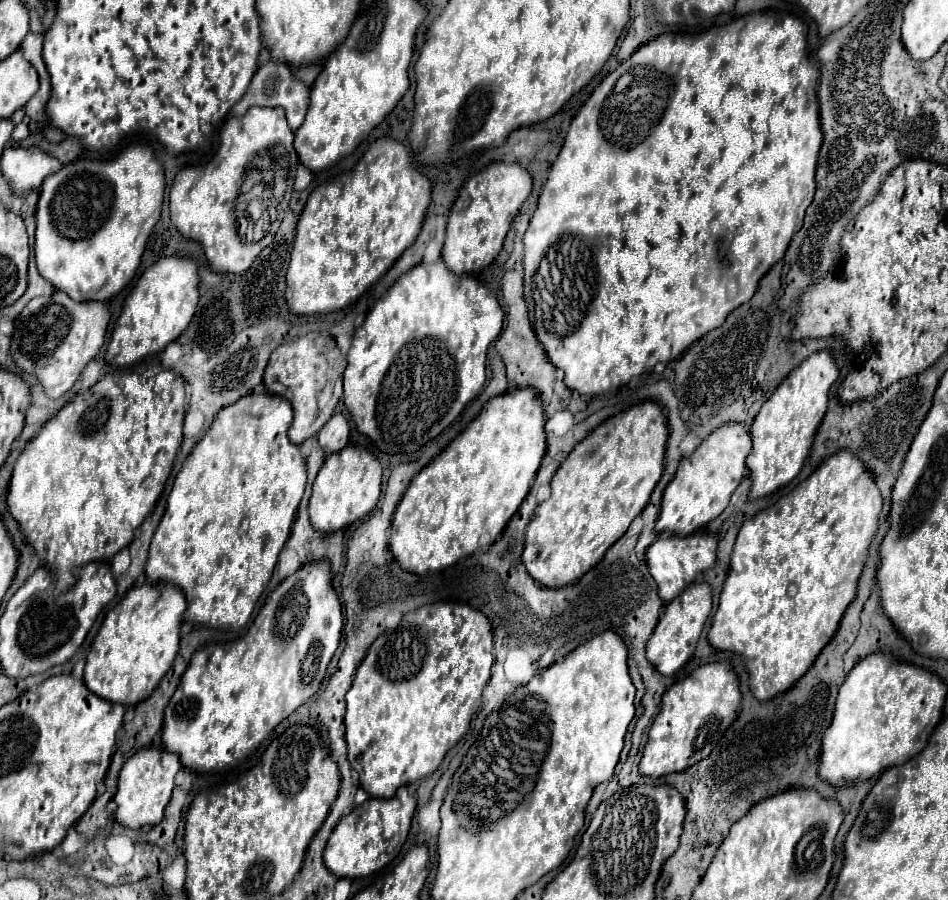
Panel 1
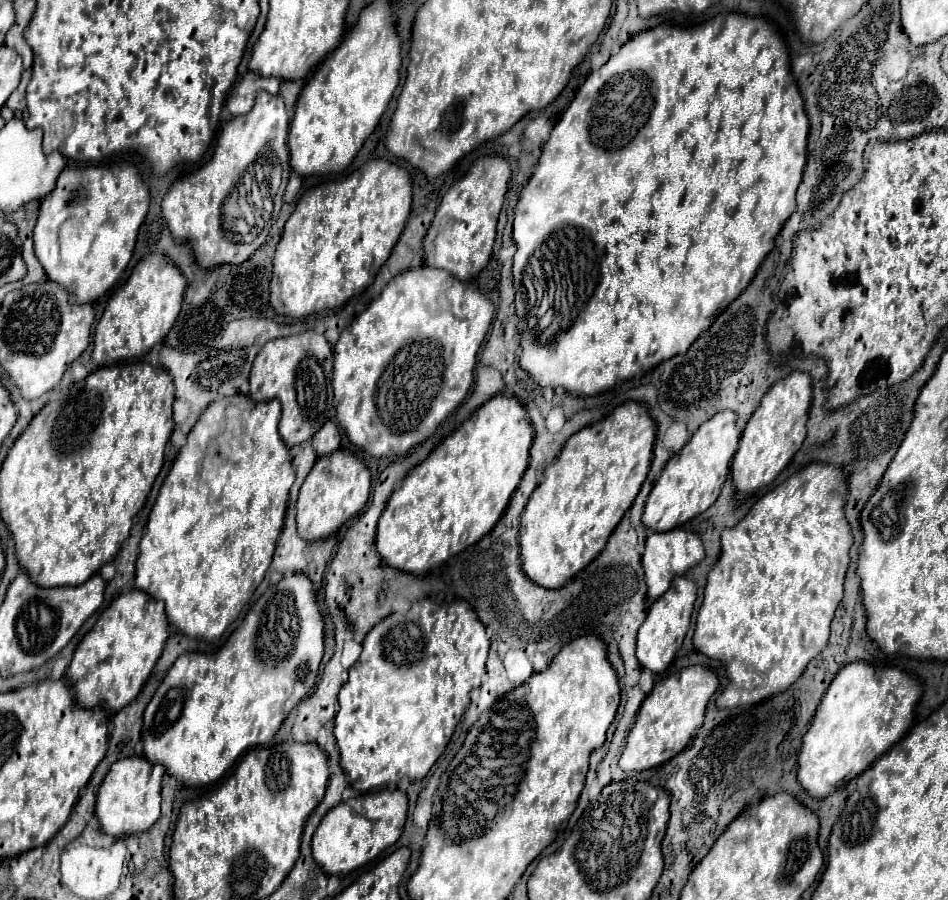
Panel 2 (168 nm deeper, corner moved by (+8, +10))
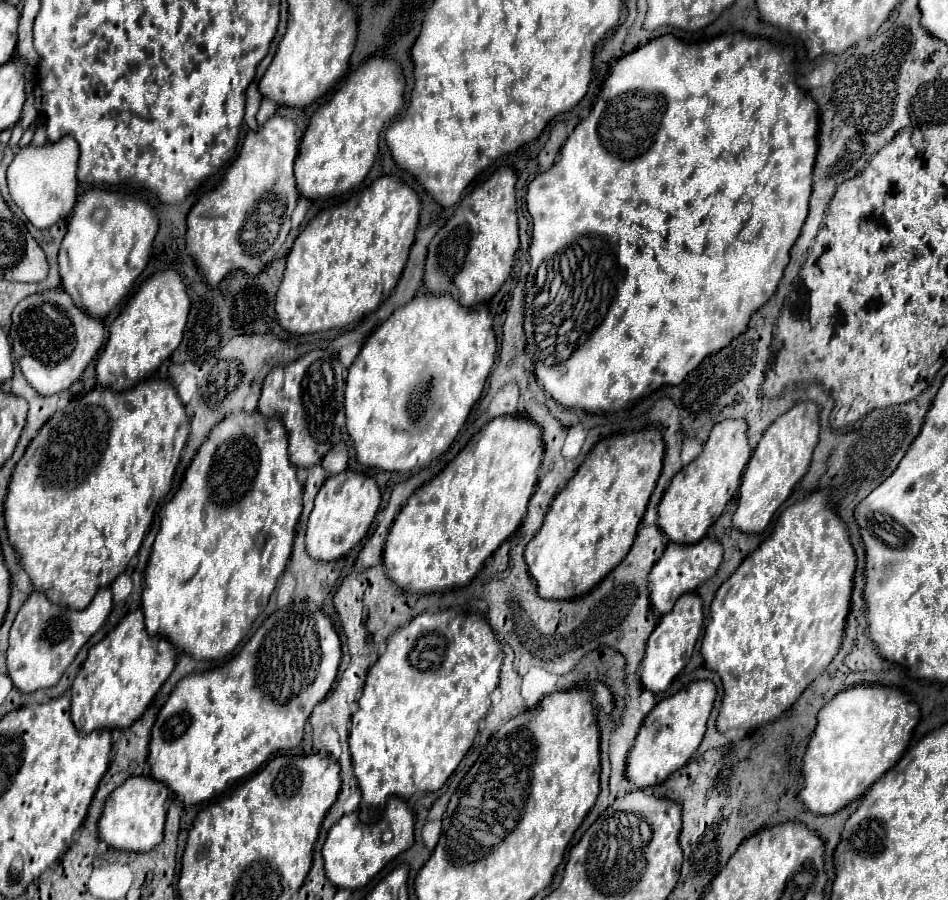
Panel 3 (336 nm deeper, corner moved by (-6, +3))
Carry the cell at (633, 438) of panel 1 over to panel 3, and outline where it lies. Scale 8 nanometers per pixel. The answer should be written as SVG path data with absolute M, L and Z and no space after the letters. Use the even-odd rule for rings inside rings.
M658 428L616 434L594 446L568 486L554 498L542 528L526 546L526 564L542 598L584 596L624 560L660 476L662 458L664 440Z

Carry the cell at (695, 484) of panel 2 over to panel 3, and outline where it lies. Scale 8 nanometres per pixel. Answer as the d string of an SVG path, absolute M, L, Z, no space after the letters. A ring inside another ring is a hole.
M724 420L712 428L700 456L672 478L658 506L658 526L670 542L688 546L706 536L708 528L720 518L726 504L736 494L750 452L752 448L746 440L746 420Z

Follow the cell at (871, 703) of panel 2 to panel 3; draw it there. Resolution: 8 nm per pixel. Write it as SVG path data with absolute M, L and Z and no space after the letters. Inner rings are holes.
M852 686L832 698L818 712L818 726L810 738L802 762L804 788L798 792L798 798L812 814L834 814L842 810L852 800L864 796L864 792L886 772L890 770L900 756L904 754L912 730L920 720L918 704L904 692L884 686Z

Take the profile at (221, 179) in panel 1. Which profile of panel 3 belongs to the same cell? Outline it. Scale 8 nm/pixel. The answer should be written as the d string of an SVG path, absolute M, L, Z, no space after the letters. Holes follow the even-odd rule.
M272 116L258 132L248 132L240 148L236 162L228 168L222 182L214 192L202 196L188 214L188 232L186 232L186 250L202 270L206 282L214 288L218 286L232 270L244 270L250 276L256 276L282 248L290 232L290 216L298 202L298 192L294 184L294 158L298 154L298 136L296 124L284 116ZM256 236L264 236L266 242L256 242Z

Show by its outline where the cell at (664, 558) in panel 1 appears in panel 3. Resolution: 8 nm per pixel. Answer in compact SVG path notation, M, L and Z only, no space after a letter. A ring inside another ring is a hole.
M702 538L700 542L690 546L668 544L662 558L654 564L654 568L648 574L648 592L654 610L658 610L660 614L670 612L682 594L696 590L704 580L712 578L720 562L722 562L722 544L718 540Z

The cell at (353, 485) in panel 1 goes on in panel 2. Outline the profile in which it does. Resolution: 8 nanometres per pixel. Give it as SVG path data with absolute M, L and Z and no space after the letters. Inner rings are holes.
M344 449L320 457L314 469L310 471L310 477L306 477L298 495L296 521L300 535L306 537L308 541L328 537L330 533L338 531L344 521L360 513L368 497L370 497L370 471L362 459Z

